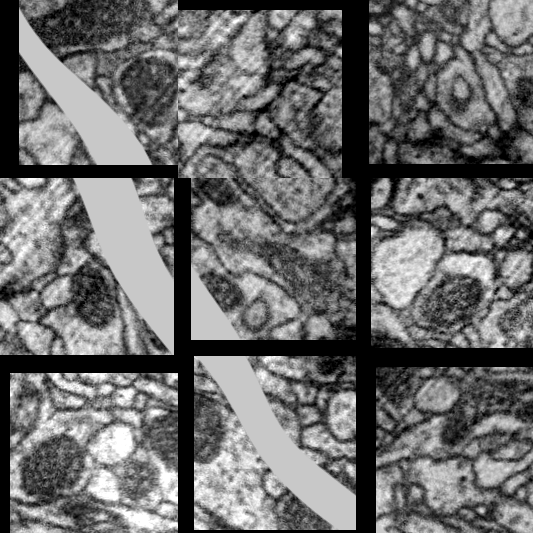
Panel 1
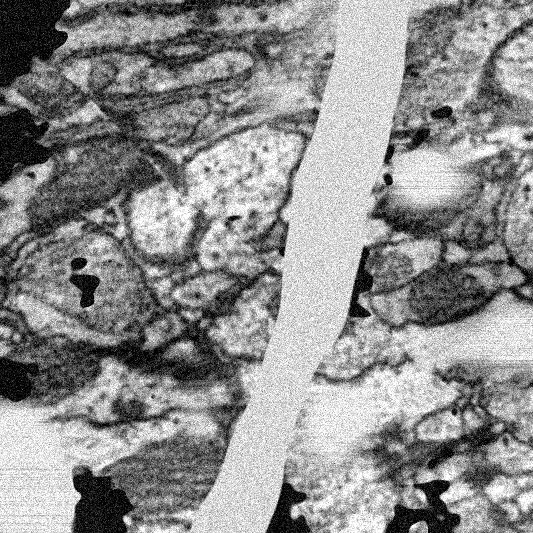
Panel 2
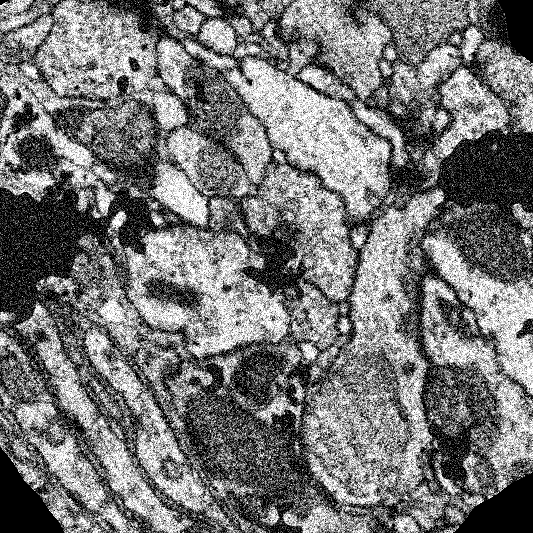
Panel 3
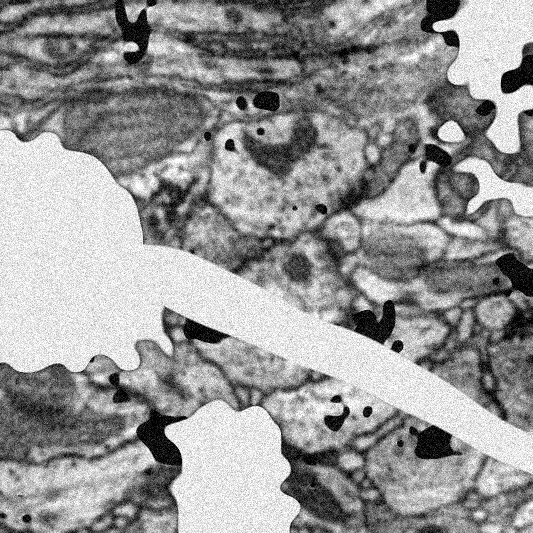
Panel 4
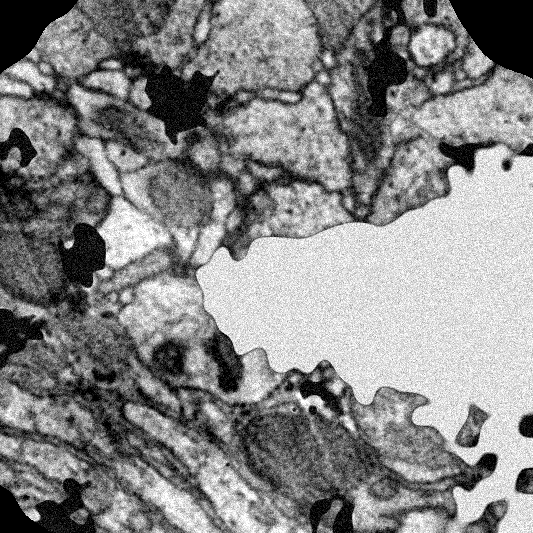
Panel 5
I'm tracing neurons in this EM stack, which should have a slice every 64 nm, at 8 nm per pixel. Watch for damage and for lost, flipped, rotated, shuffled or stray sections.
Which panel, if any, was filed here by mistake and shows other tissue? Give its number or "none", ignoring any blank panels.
1

